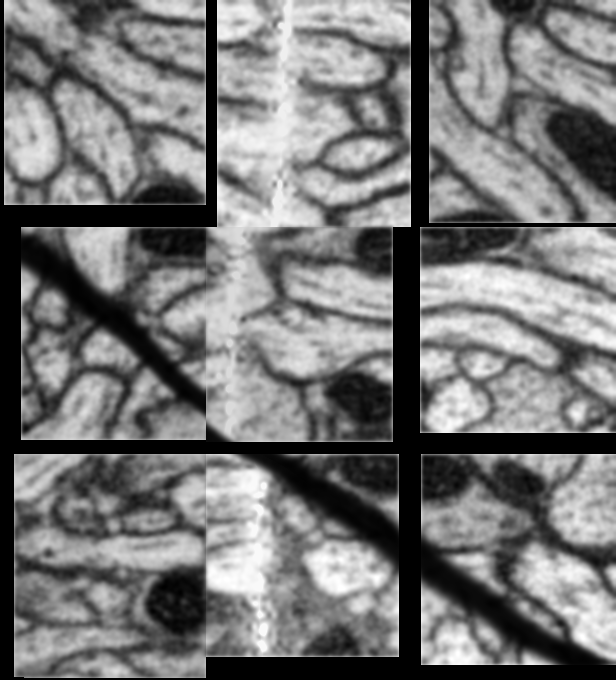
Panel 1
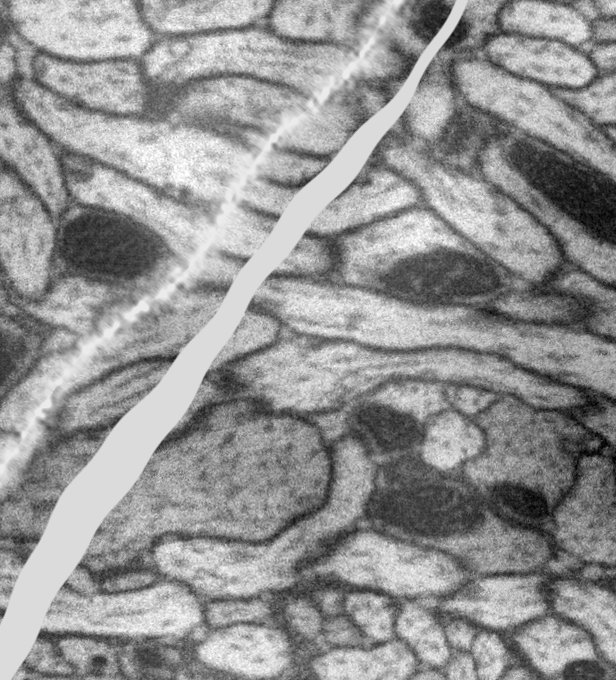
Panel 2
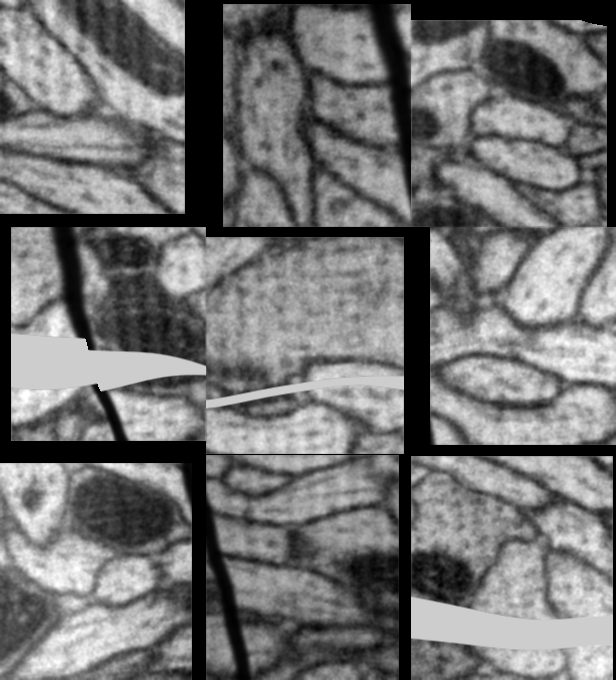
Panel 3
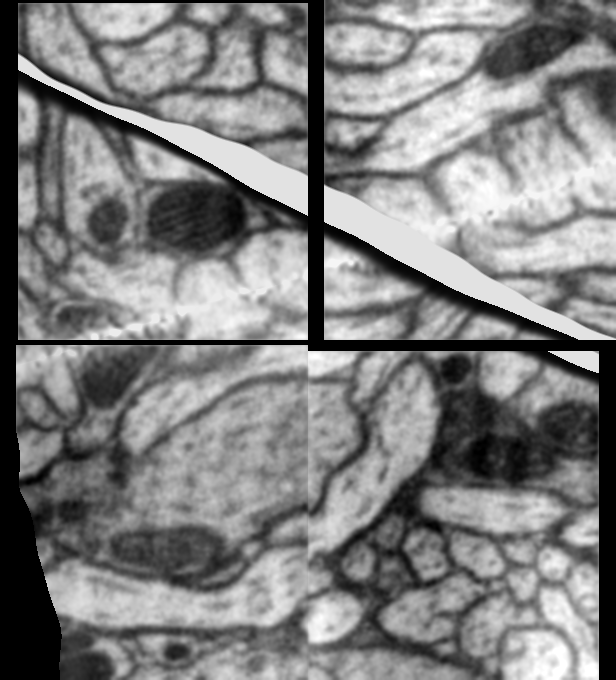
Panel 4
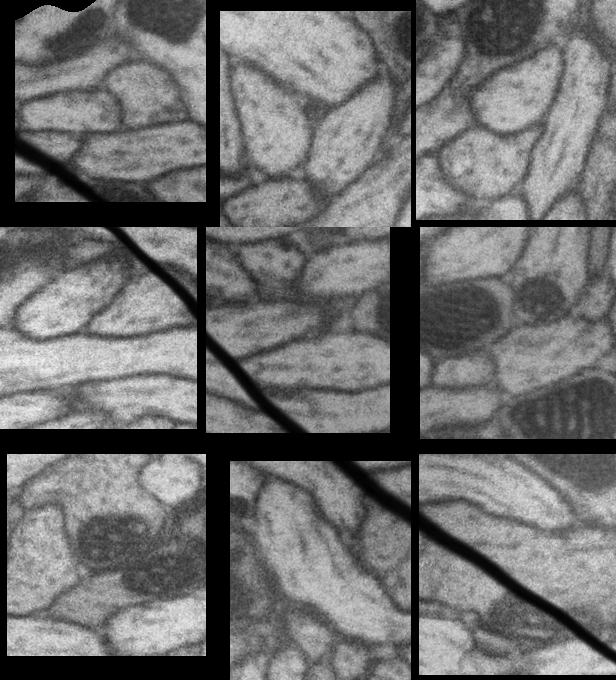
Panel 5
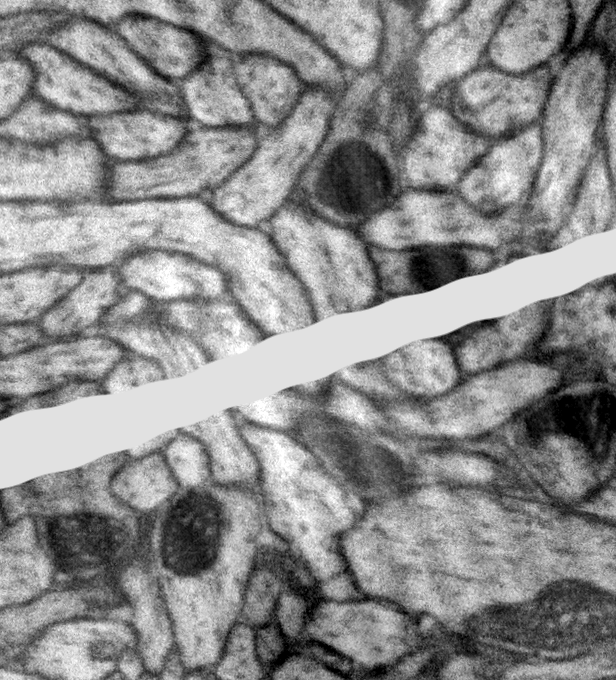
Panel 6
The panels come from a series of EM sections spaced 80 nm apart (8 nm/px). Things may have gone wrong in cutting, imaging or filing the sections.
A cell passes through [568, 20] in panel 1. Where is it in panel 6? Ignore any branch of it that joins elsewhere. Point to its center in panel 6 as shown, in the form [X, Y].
[5, 83]

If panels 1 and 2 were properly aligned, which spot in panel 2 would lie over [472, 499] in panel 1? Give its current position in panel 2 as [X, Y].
[479, 528]

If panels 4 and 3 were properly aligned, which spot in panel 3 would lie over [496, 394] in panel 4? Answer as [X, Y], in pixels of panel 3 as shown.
[180, 282]

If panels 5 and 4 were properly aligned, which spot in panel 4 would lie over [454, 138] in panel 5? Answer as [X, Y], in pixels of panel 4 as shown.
[185, 26]

